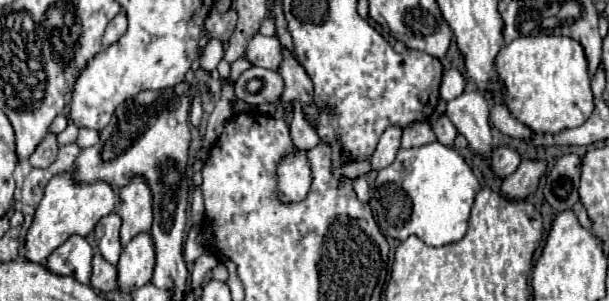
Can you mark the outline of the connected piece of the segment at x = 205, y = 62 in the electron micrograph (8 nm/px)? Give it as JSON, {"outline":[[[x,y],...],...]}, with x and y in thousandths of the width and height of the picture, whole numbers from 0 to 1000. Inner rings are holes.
{"outline":[[[348,126],[348,133],[338,146],[338,159],[335,159],[332,186],[328,186],[328,226],[332,226],[335,239],[348,239],[348,233],[355,233],[358,206],[361,206],[365,193],[368,193],[365,140],[355,133],[355,126]]]}

